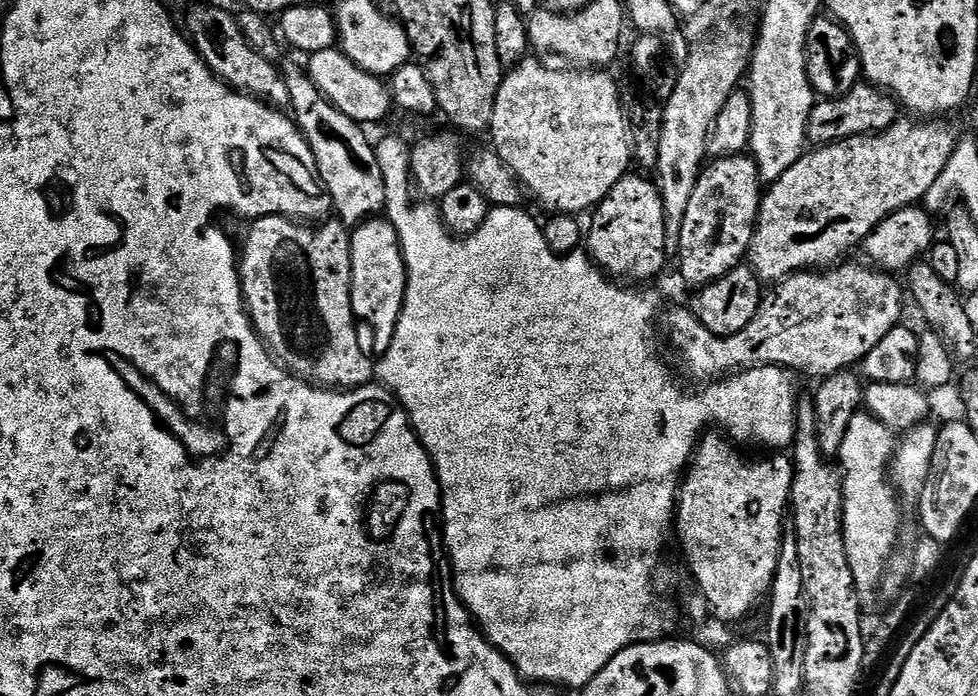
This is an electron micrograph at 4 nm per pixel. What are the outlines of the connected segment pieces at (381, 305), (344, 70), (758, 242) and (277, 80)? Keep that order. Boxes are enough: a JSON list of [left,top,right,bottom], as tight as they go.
[[351,218,408,354],[306,47,393,124],[750,118,958,282],[194,8,291,110]]

